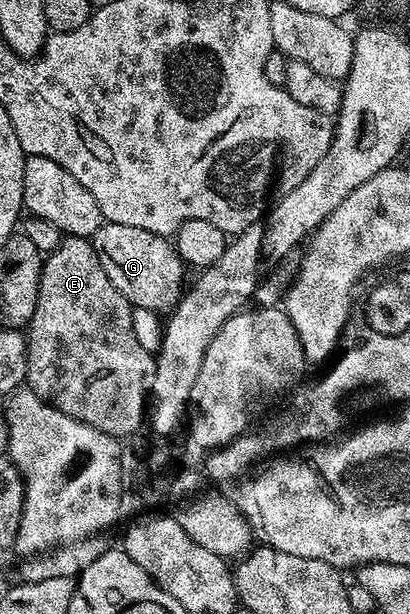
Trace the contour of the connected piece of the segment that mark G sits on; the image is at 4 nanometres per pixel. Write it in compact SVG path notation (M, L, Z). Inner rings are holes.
M105 221L94 231L91 240L103 271L107 271L107 279L115 283L134 309L150 309L161 315L181 300L187 266L169 237L143 231L143 227L123 227L123 223Z

